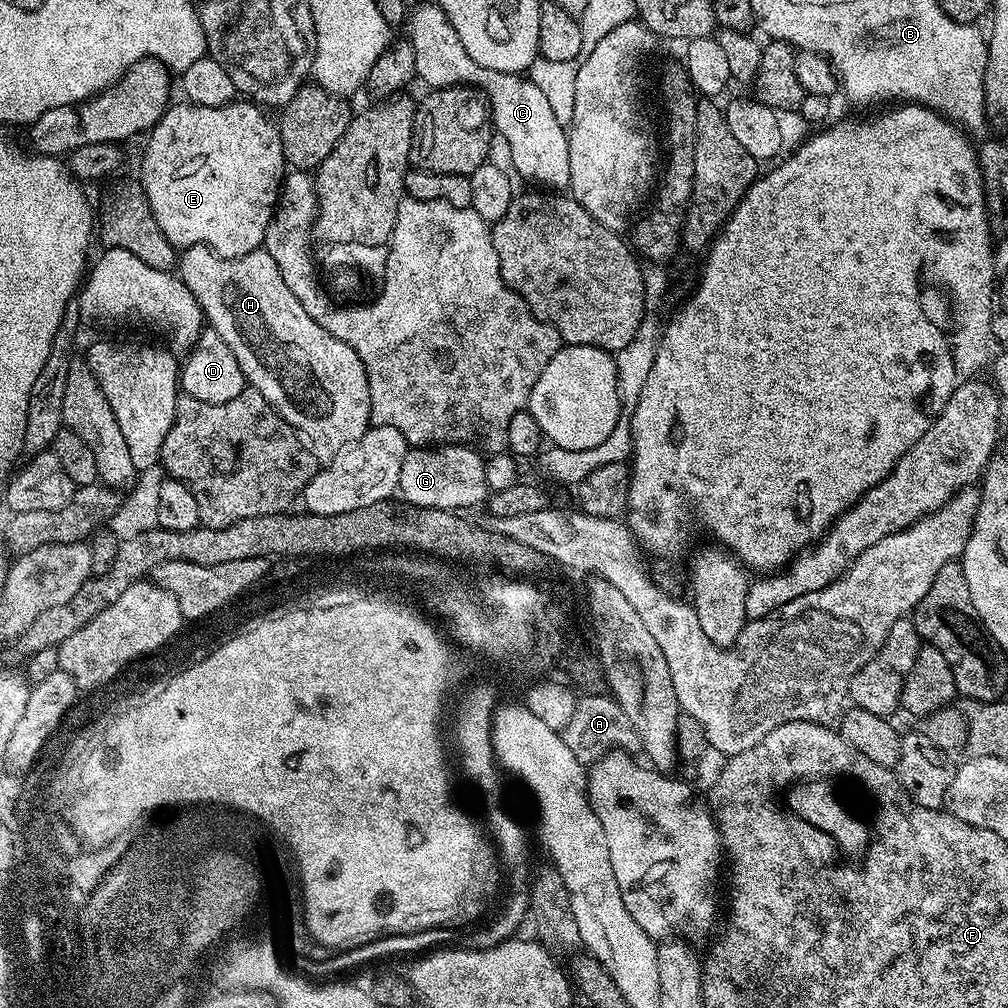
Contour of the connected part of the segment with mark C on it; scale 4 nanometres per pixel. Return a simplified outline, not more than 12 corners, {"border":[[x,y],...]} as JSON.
{"border":[[439,3],[411,9],[416,76],[486,97],[517,177],[570,185],[565,125],[531,78],[478,66]]}

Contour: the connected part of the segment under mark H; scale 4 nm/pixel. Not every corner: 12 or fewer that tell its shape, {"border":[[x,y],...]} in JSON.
{"border":[[268,252],[178,256],[207,327],[317,461],[368,431],[358,354]]}

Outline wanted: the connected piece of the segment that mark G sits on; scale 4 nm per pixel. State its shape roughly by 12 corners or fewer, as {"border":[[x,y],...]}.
{"border":[[471,445],[409,449],[404,502],[461,511],[489,495]]}

